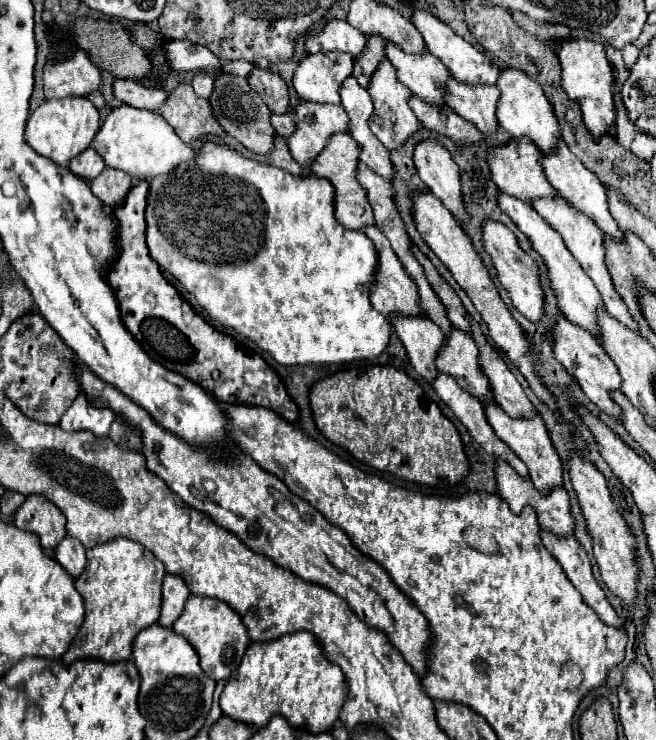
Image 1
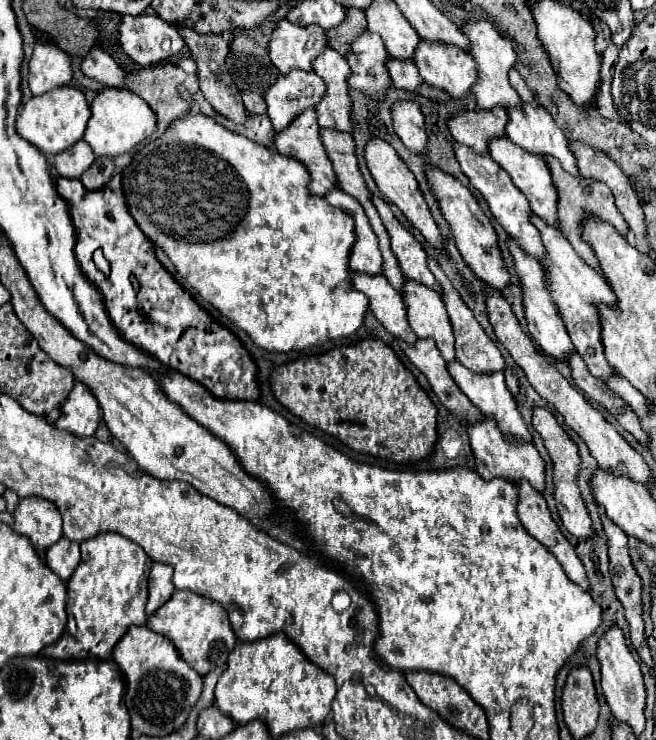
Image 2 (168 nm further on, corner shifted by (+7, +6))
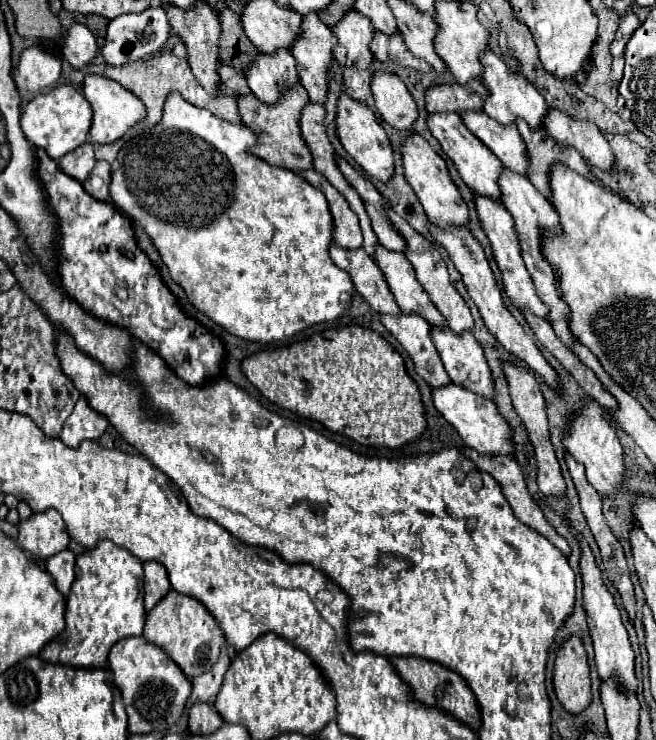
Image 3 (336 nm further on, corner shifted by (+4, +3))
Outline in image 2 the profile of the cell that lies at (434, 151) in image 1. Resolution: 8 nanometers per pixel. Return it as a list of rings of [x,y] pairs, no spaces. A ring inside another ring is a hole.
[[[413,100],[397,102],[391,108],[393,112],[393,128],[399,140],[405,144],[405,148],[411,154],[427,154],[429,138],[425,132],[425,118],[419,110],[419,104]]]

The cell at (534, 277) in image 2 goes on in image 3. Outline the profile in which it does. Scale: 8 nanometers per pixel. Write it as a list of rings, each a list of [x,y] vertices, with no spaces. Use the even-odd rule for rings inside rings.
[[[472,191],[472,199],[476,205],[476,215],[480,219],[480,225],[484,229],[484,233],[490,239],[492,245],[492,255],[494,261],[502,273],[502,283],[504,283],[504,291],[510,297],[510,301],[522,311],[522,309],[530,309],[532,313],[538,313],[540,317],[546,319],[548,315],[548,307],[536,297],[536,289],[532,289],[532,281],[528,281],[528,271],[524,269],[524,261],[520,257],[520,245],[516,243],[516,231],[512,229],[512,217],[510,213],[504,209],[504,205],[500,205],[498,201],[492,201],[490,197],[484,197],[476,191]]]

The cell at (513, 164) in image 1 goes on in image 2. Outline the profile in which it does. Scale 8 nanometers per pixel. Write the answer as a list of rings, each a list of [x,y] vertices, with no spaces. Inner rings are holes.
[[[477,110],[477,112],[459,112],[449,118],[449,130],[457,142],[469,146],[475,154],[487,156],[489,142],[493,138],[507,138],[507,110]]]

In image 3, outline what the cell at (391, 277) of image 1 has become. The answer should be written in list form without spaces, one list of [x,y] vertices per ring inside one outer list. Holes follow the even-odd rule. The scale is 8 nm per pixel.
[[[306,169],[300,171],[300,175],[314,185],[316,189],[320,189],[330,205],[330,213],[332,213],[332,235],[334,235],[334,243],[344,247],[344,249],[358,249],[362,247],[362,231],[360,231],[360,223],[356,213],[352,213],[348,201],[336,191],[332,189],[332,185],[328,185],[328,181],[324,181],[324,177],[320,173],[316,173],[314,169]]]

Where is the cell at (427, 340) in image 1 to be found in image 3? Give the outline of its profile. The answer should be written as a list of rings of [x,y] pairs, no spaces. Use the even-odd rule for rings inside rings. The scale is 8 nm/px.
[[[336,243],[330,245],[330,257],[332,261],[350,273],[350,279],[356,287],[356,291],[370,303],[370,307],[378,313],[400,313],[396,301],[392,301],[392,291],[388,289],[388,283],[384,281],[384,275],[380,269],[376,269],[376,263],[372,257],[362,249],[344,249]]]

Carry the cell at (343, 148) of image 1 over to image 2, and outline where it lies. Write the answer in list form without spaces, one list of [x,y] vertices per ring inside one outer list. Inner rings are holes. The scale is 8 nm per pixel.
[[[305,110],[305,114],[301,114],[297,118],[297,122],[293,122],[293,126],[289,126],[287,130],[275,134],[275,148],[279,154],[295,158],[299,162],[303,162],[311,174],[311,184],[309,190],[313,190],[313,194],[317,196],[325,196],[331,190],[337,190],[337,176],[333,170],[333,164],[329,162],[329,156],[325,152],[325,146],[321,142],[321,134],[319,134],[319,124],[317,124],[317,112],[315,110]]]

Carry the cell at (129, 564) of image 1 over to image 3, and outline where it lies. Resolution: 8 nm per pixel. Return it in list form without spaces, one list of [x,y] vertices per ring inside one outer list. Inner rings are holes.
[[[100,541],[94,549],[86,549],[82,555],[76,557],[76,579],[72,583],[72,591],[66,597],[66,629],[62,635],[52,639],[40,651],[44,661],[52,661],[56,665],[72,665],[84,669],[106,669],[108,653],[112,645],[124,637],[142,635],[142,627],[146,621],[146,611],[142,603],[142,589],[140,589],[140,575],[142,575],[142,561],[120,549],[112,541]]]

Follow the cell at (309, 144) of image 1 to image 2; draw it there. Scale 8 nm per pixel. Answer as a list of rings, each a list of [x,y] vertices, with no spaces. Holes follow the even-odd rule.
[[[293,70],[287,76],[279,76],[277,82],[265,92],[269,106],[269,120],[277,132],[285,130],[307,108],[317,108],[325,98],[325,82],[313,72],[305,74]]]

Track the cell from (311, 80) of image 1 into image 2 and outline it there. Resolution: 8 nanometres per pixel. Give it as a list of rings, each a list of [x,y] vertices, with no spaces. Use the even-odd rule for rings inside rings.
[[[281,20],[269,42],[269,58],[281,70],[289,74],[299,68],[313,72],[313,62],[329,48],[329,38],[319,26],[293,26],[289,20]]]

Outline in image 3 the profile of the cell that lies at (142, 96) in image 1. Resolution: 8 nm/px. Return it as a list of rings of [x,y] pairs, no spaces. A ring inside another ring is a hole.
[[[72,23],[62,37],[62,53],[74,67],[86,67],[96,55],[98,45],[90,29],[82,23]]]

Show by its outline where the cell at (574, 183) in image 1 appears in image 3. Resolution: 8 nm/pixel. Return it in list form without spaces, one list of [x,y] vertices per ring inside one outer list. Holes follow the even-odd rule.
[[[484,51],[480,55],[480,63],[482,63],[482,85],[488,89],[488,97],[484,99],[484,113],[488,113],[492,119],[504,123],[504,125],[512,125],[516,117],[522,117],[528,121],[528,125],[532,127],[542,127],[542,117],[544,111],[548,111],[548,105],[544,101],[544,97],[540,95],[540,91],[518,71],[512,71],[498,55],[494,55],[492,51]]]

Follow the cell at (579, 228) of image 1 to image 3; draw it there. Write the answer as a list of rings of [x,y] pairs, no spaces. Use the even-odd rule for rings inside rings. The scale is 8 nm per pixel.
[[[460,111],[464,125],[504,163],[508,169],[518,169],[526,173],[528,159],[524,141],[516,125],[500,125],[496,119],[488,117],[484,111]]]

